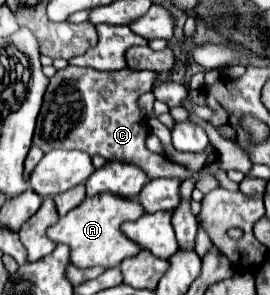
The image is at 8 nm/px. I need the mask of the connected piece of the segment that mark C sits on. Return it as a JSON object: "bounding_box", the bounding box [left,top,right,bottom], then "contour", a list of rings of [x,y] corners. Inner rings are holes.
{"bounding_box":[34,66,218,194],"contour":[[[66,66],[58,70],[50,78],[50,86],[44,96],[44,104],[40,116],[36,120],[34,144],[42,152],[50,152],[54,148],[64,150],[82,150],[90,156],[100,154],[106,160],[120,160],[126,164],[136,164],[146,172],[148,178],[178,178],[188,180],[194,178],[198,190],[208,194],[218,186],[216,178],[210,174],[188,172],[178,164],[172,164],[166,156],[152,154],[144,146],[144,138],[148,136],[148,126],[138,106],[138,98],[152,90],[158,72],[152,70],[124,70],[116,72],[98,72],[92,68]]]}

